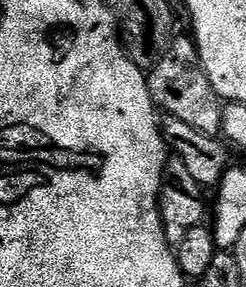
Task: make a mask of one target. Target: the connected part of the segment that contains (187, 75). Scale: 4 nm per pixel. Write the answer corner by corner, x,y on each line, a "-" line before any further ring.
177,34
164,50
164,56
156,60
155,65
147,72
148,92
153,103
165,116
198,129
198,133
219,136
224,103
214,85
210,85
210,77
206,77
202,69
195,42
185,35

